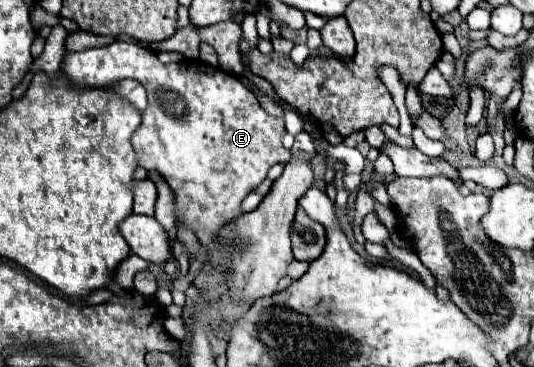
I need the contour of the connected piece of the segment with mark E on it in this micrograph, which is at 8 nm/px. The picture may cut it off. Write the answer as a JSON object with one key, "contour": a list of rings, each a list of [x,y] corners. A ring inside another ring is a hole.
{"contour":[[[115,41],[101,49],[65,53],[61,71],[75,87],[117,85],[119,81],[131,77],[147,89],[149,105],[143,111],[141,129],[133,133],[131,143],[139,165],[147,171],[161,173],[175,193],[177,227],[185,225],[193,233],[217,231],[239,213],[241,201],[259,187],[259,183],[267,177],[267,171],[275,163],[287,163],[291,159],[291,151],[281,143],[281,137],[285,133],[283,119],[265,113],[255,95],[235,75],[225,73],[223,69],[213,69],[201,61],[165,65],[151,49],[127,41]]]}

